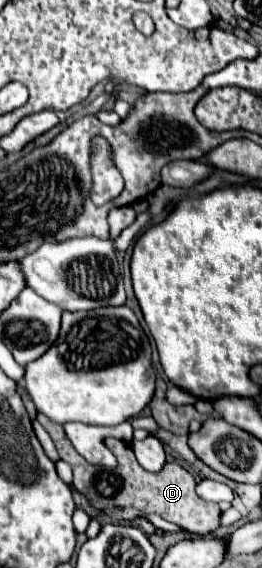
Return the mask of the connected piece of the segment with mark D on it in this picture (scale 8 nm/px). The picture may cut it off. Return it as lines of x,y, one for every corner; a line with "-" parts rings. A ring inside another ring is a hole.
38,414
38,422
46,428
50,438
54,440
60,458
72,466
74,488
78,492
82,492
94,508
104,510
104,508
112,508
112,506
132,506
144,514
158,514
162,518
166,518
168,522
174,522
174,524
190,530
192,534
200,534
200,536
206,536
220,526
218,504
206,502
196,494
194,476
188,470
184,470
180,464
170,462
164,466
164,470
160,474
148,474
136,462
136,456
130,450
130,446
126,442
114,438
114,440
110,440
110,450
114,452
118,466
114,466
114,468
92,466
92,464
84,462
84,458
80,458
80,454
74,450
74,446
70,444
70,440
64,434
64,428
60,424
48,420
44,414

